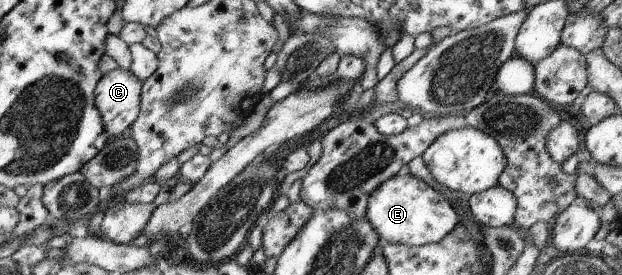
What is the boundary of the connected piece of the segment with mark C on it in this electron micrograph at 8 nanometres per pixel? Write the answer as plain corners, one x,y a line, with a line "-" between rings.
119,67
103,73
103,76
97,80
93,90
94,104
109,138
123,134
123,130
135,122
139,110
141,85
142,83
129,70
122,70

